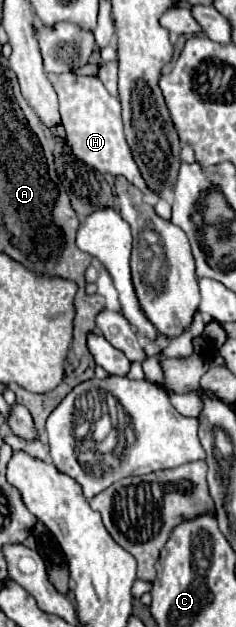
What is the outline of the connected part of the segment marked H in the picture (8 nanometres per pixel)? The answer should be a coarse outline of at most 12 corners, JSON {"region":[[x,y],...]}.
{"region":[[47,74],[73,154],[149,192],[97,76]]}

